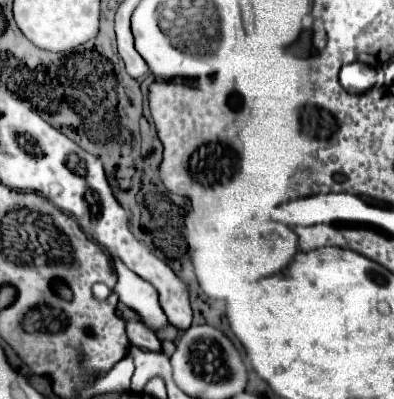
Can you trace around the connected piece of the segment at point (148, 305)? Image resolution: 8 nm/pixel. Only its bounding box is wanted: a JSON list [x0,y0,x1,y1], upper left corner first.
[114,261,168,331]

